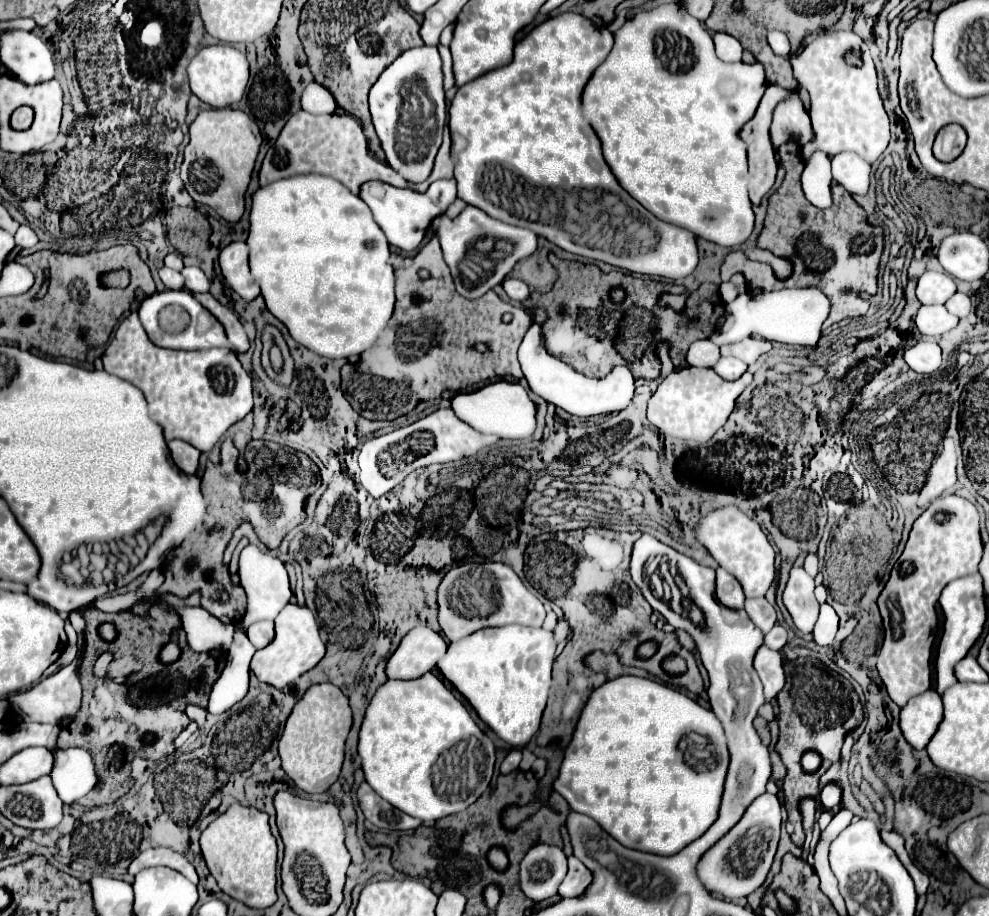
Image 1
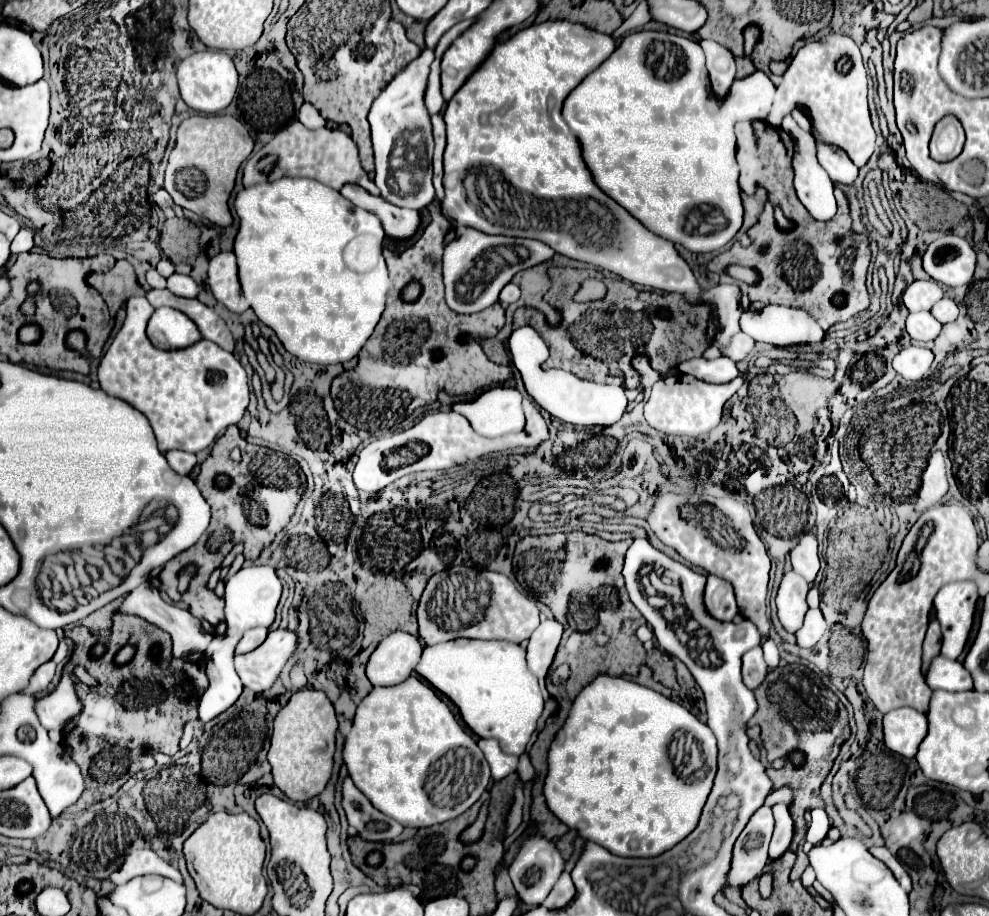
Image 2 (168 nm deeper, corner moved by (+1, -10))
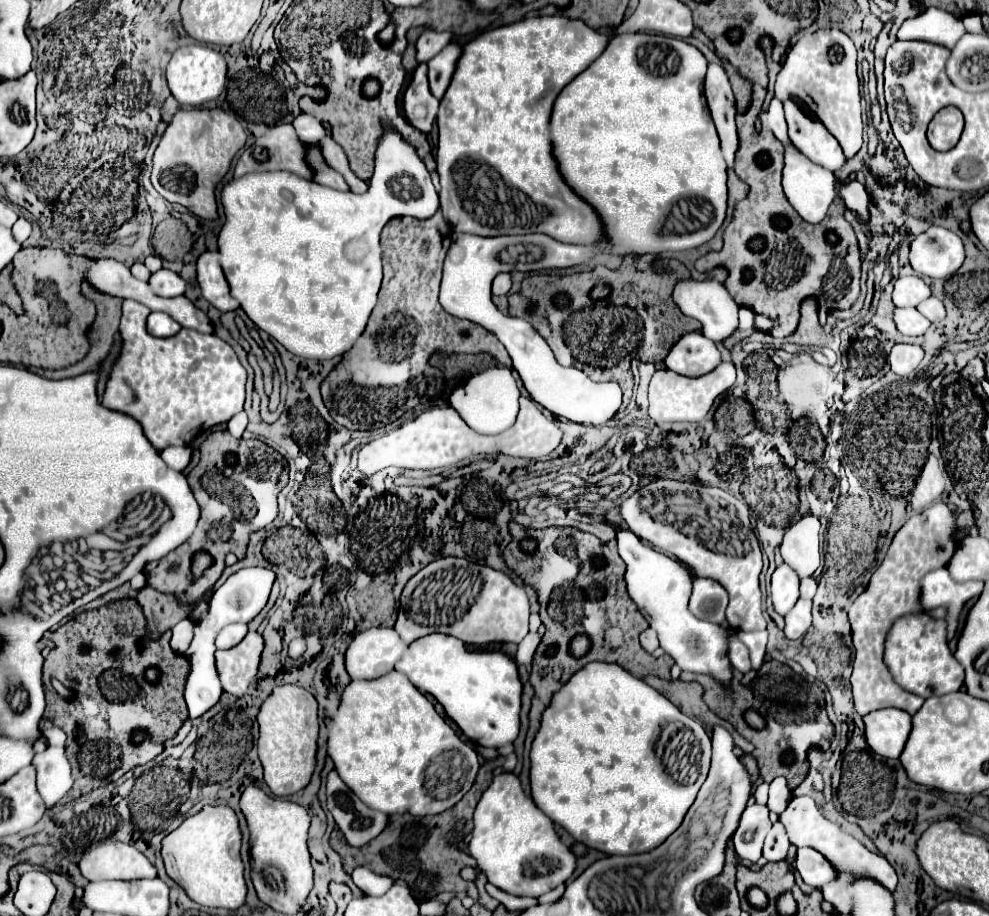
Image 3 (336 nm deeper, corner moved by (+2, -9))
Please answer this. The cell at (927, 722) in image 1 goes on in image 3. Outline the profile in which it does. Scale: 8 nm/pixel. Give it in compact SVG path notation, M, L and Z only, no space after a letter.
M879 709L863 717L867 745L883 757L897 759L911 735L913 721L903 709Z

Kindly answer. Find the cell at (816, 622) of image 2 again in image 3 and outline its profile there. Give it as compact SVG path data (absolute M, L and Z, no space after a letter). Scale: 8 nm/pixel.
M799 599L791 613L785 617L785 637L803 639L809 627L811 627L811 601Z

